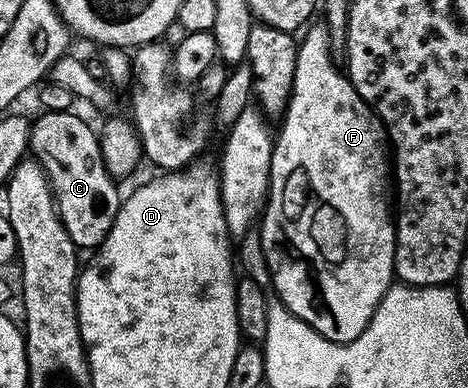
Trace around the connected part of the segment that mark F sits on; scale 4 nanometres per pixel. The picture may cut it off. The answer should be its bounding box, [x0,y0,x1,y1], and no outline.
[260,24,395,345]

